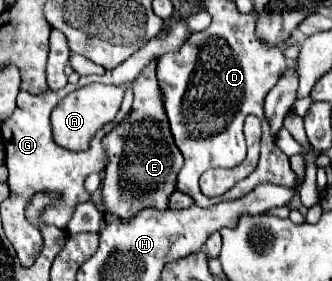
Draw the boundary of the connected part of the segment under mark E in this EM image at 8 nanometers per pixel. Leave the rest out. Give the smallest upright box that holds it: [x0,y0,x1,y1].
[102,60,184,222]

